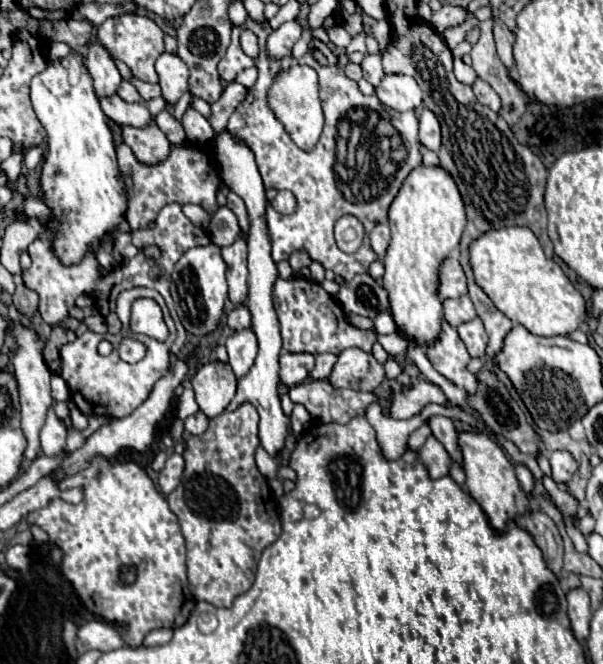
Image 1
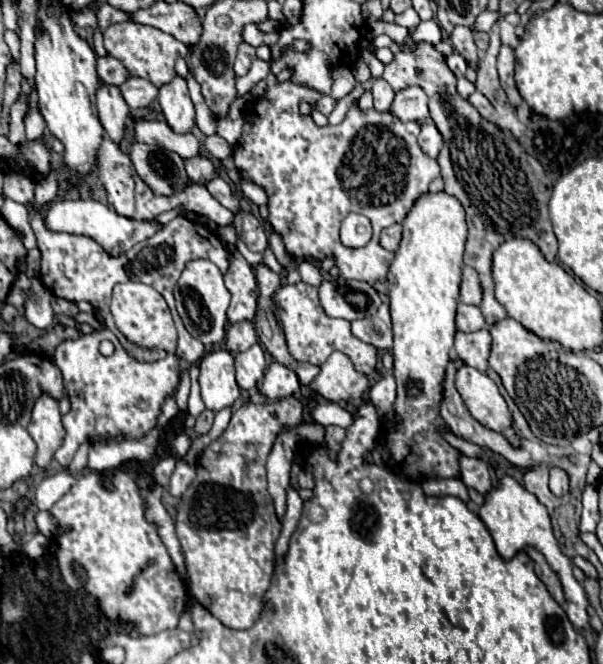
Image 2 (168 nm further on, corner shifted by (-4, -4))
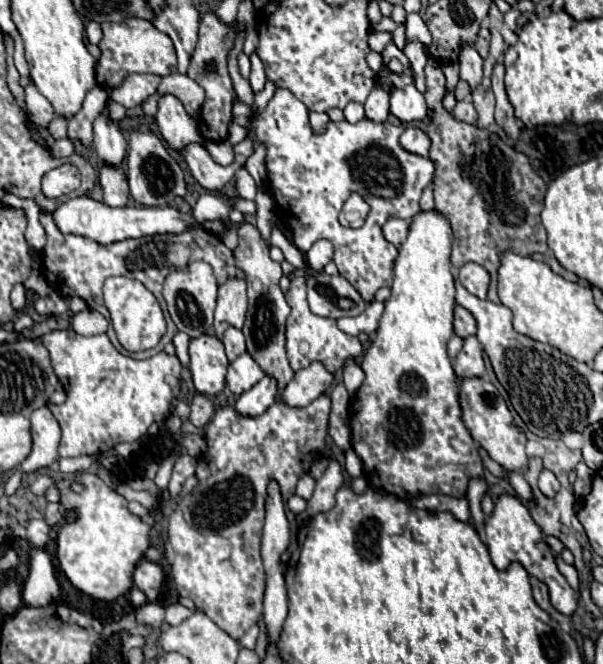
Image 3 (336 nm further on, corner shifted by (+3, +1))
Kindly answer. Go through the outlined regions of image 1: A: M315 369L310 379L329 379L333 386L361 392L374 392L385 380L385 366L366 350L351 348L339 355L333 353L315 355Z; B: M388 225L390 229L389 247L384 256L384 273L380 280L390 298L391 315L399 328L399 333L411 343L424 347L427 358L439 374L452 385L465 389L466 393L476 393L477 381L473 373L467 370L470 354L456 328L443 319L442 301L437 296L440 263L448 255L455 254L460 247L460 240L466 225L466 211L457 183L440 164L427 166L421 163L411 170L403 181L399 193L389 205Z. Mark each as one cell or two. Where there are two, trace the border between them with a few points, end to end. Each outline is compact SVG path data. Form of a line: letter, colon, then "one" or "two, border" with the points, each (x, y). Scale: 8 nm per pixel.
A: two, border (337, 355), (332, 370), (328, 375), (329, 378)
B: two, border (443, 319), (440, 322), (435, 340), (424, 347)

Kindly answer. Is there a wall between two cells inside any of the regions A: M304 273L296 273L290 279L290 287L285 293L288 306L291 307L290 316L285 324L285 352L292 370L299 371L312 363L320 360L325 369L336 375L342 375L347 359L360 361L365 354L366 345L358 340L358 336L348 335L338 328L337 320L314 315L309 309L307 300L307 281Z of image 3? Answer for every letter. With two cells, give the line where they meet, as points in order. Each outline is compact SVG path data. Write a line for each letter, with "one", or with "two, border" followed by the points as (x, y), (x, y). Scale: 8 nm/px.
A: one

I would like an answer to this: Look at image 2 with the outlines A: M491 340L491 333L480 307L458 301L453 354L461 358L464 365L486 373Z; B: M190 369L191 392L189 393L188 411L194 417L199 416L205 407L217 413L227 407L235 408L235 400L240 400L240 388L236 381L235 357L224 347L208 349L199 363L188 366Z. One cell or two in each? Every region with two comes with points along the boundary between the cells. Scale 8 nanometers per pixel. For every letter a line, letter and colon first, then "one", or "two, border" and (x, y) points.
A: two, border (487, 329), (482, 328), (469, 332), (456, 331)
B: two, border (198, 363), (197, 383), (200, 397), (206, 406)

